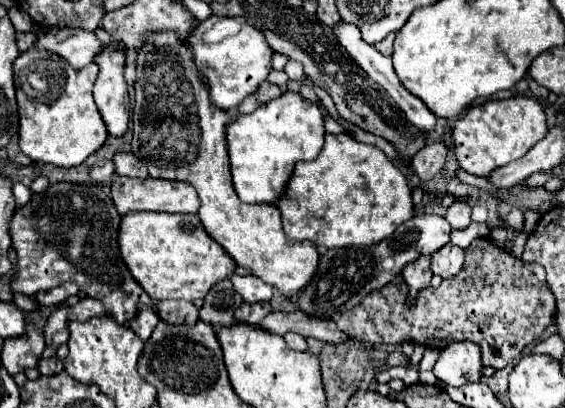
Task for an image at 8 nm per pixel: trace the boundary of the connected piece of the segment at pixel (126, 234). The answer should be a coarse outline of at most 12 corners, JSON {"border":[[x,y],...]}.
{"border":[[129,212],[119,252],[157,300],[203,298],[235,262],[197,214]]}

